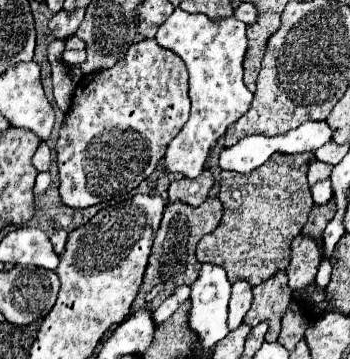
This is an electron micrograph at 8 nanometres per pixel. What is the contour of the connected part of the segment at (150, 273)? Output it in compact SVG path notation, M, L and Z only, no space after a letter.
M210 195L200 207L192 207L182 201L168 203L164 209L164 217L160 223L160 229L156 231L156 239L152 245L152 255L144 273L144 281L140 285L138 297L132 303L130 311L142 309L142 307L152 307L156 309L166 297L172 295L172 291L178 285L192 285L196 281L200 263L196 259L196 245L198 241L214 231L222 219L222 203L216 195Z

